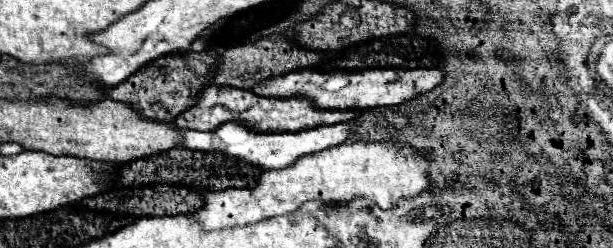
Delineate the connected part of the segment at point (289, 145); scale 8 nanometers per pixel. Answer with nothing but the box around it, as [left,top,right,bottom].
[180,123,352,169]

